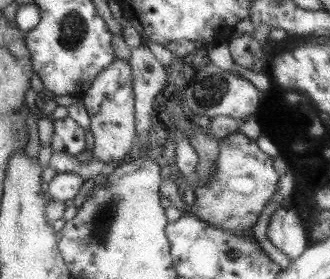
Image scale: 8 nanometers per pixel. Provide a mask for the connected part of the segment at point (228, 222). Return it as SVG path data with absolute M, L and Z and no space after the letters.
M238 130L220 138L217 142L217 158L215 159L208 181L200 183L193 180L190 187L195 195L192 206L187 207L186 214L197 217L204 224L232 232L233 234L252 234L252 228L263 210L263 206L271 200L277 188L277 180L280 177L273 169L272 157L259 150L255 139L245 137Z

